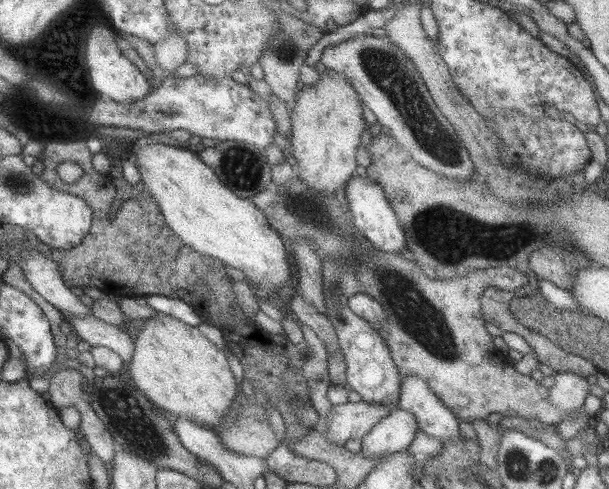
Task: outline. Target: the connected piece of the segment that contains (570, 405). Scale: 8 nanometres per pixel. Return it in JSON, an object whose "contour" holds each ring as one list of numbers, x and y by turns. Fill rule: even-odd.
{"contour":[[557,372,555,384,549,388,550,402,559,409,573,411,583,407,589,393,586,378,573,372]]}

